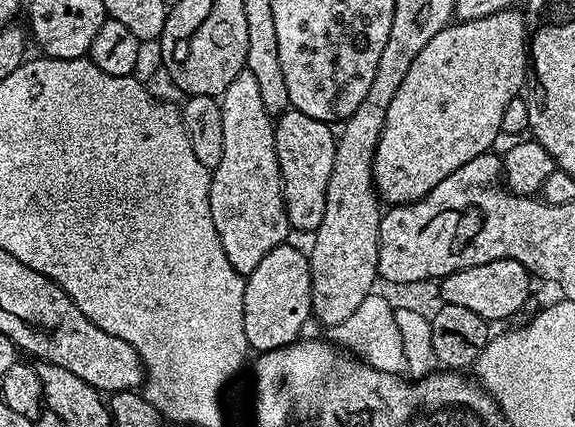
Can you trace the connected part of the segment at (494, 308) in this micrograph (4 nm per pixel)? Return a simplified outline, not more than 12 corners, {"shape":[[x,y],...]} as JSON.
{"shape":[[491,260],[440,279],[444,305],[490,324],[529,298],[519,260]]}

